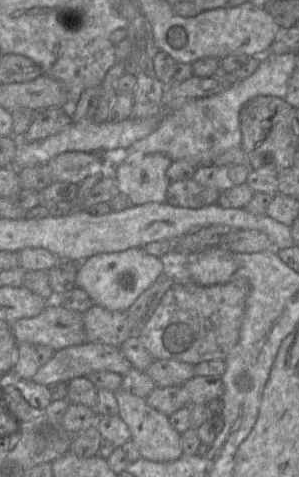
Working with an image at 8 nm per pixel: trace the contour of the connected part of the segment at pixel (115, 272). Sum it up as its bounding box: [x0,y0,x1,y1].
[76,248,163,311]

